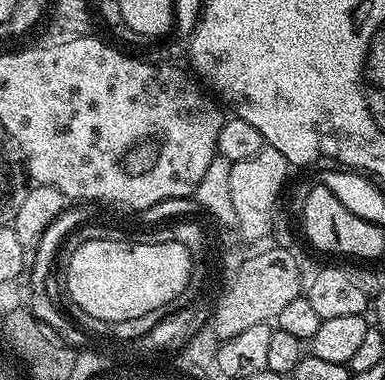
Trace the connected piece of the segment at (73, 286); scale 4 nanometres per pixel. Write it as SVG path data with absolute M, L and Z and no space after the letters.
M111 236L108 238L101 238L100 240L92 240L91 242L82 240L79 241L79 246L75 248L74 250L74 255L71 256L70 258L70 263L67 264L66 266L66 290L68 293L70 293L70 298L72 301L75 302L77 309L81 312L87 313L90 316L96 317L97 320L102 320L102 321L124 321L124 320L131 320L132 317L136 316L143 316L144 313L146 312L152 312L153 310L159 309L161 306L168 305L170 304L174 298L178 298L182 292L188 289L188 281L186 280L185 276L187 275L187 265L184 262L184 254L180 250L180 248L164 248L160 244L140 244L140 243L132 243L127 240L121 240L121 242L117 242L116 240L117 237Z

